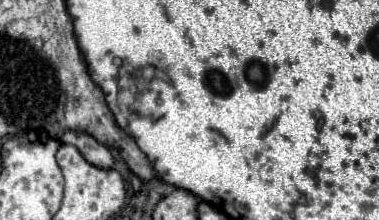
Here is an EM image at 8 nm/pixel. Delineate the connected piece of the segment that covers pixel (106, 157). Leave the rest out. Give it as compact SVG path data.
M68 129L68 131L64 131L64 135L62 135L60 141L78 147L78 151L82 151L82 157L88 163L92 163L94 167L110 169L112 163L114 163L110 151L102 143L98 143L94 137L90 137L88 133L84 133L84 131L70 131Z

